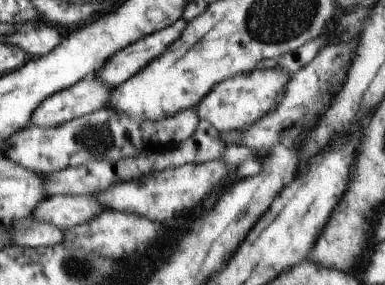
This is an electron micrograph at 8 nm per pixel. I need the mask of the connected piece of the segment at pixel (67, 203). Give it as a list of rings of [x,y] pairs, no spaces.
[[[55,194],[35,205],[30,220],[55,224],[59,229],[68,230],[88,222],[101,212],[103,205],[93,194]]]

